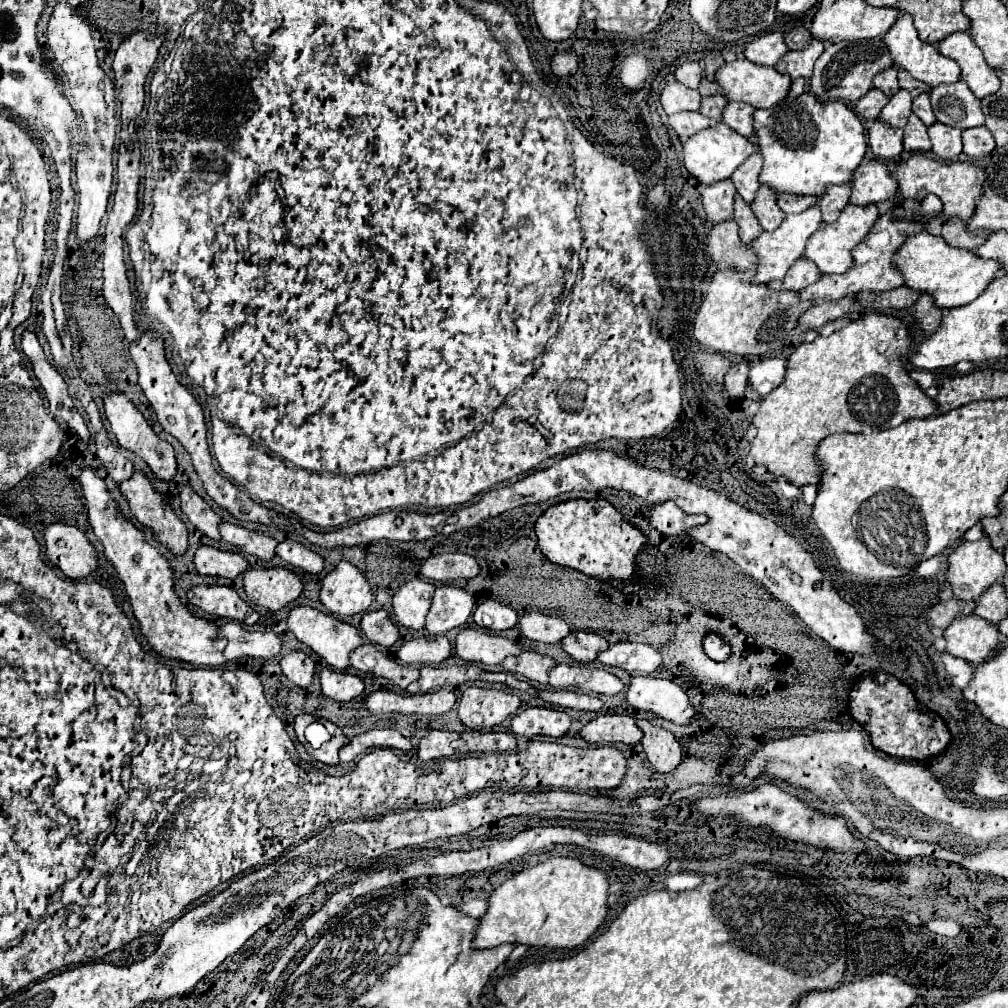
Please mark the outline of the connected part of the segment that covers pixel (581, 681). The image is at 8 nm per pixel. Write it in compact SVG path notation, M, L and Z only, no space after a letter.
M556 664L550 672L550 686L554 690L576 690L576 692L594 692L616 696L624 690L624 682L606 672L604 668L592 666L566 666Z

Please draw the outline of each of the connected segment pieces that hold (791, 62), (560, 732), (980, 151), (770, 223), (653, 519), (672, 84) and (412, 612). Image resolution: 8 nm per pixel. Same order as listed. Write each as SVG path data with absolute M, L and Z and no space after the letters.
M812 42L810 46L806 46L804 50L798 52L788 52L784 54L784 58L780 58L780 62L776 62L776 70L780 74L788 74L790 78L810 78L812 76L812 68L816 58L824 52L824 44L822 42Z
M528 708L512 718L512 732L526 738L534 738L538 734L560 738L568 734L568 728L568 714L556 708Z
M986 126L980 128L968 128L962 132L962 142L964 142L964 154L980 158L986 156L994 150L994 136Z
M760 186L760 190L756 192L756 198L750 206L756 214L756 220L760 222L760 226L764 230L776 230L786 216L776 206L776 194L772 194L772 190L768 186Z
M664 502L650 510L648 522L666 536L686 538L686 530L706 522L706 516L688 516L674 502Z
M670 80L660 94L660 104L668 116L682 112L682 110L698 110L700 94L698 90L692 90L676 80Z
M414 578L406 582L396 594L394 594L394 614L398 624L402 624L408 630L422 632L426 624L426 614L432 604L432 594L434 594L434 584Z

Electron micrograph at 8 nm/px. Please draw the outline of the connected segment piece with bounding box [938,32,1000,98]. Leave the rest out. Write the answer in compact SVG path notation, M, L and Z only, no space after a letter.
M956 32L938 42L940 54L952 58L960 66L960 78L968 84L976 98L994 94L1000 88L1000 80L994 70L984 62L980 48L972 42L968 32Z

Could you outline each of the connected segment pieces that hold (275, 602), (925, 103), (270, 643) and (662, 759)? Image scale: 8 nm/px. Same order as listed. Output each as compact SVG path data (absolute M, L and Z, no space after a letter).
M252 568L244 574L244 590L256 606L278 612L300 598L302 582L286 568Z
M920 94L914 98L912 102L912 112L926 124L926 126L932 126L936 122L934 118L934 112L930 108L930 96L928 94Z
M228 622L220 628L220 634L228 640L224 648L226 660L238 658L276 658L282 650L282 640L274 632L248 632L238 622Z
M638 720L638 726L644 734L642 748L646 752L648 762L660 772L668 774L682 762L682 748L672 736L672 732L652 726L648 720Z

